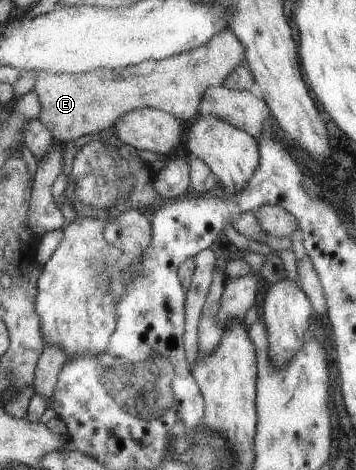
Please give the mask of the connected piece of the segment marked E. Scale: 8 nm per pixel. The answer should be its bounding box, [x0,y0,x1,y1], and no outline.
[31,29,245,144]

